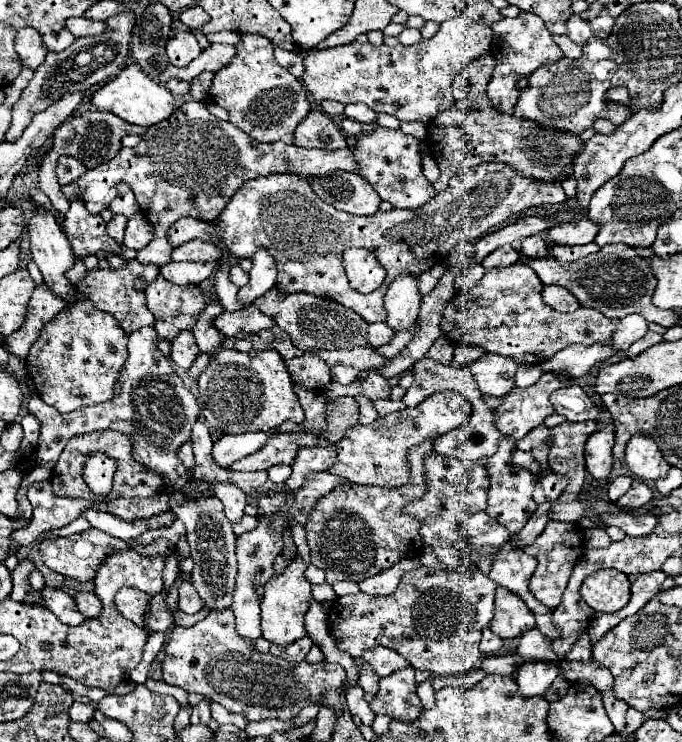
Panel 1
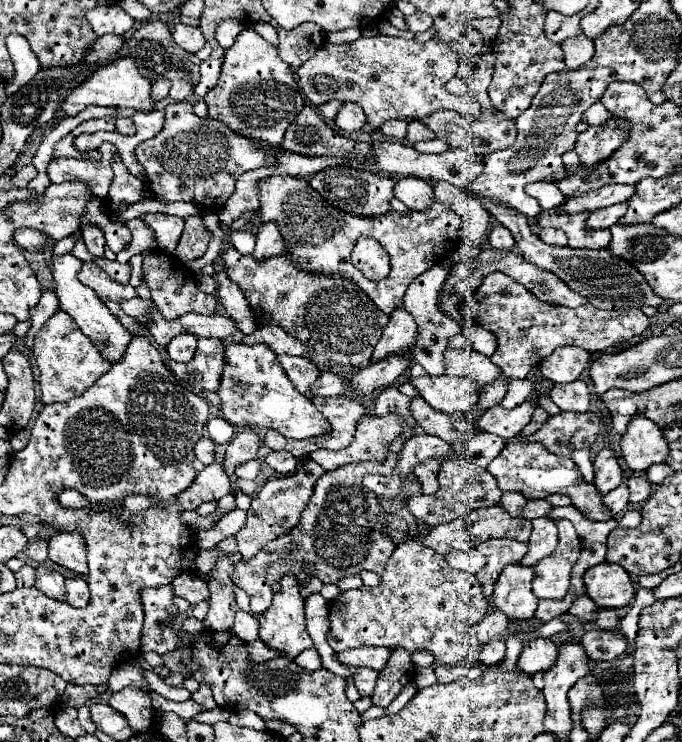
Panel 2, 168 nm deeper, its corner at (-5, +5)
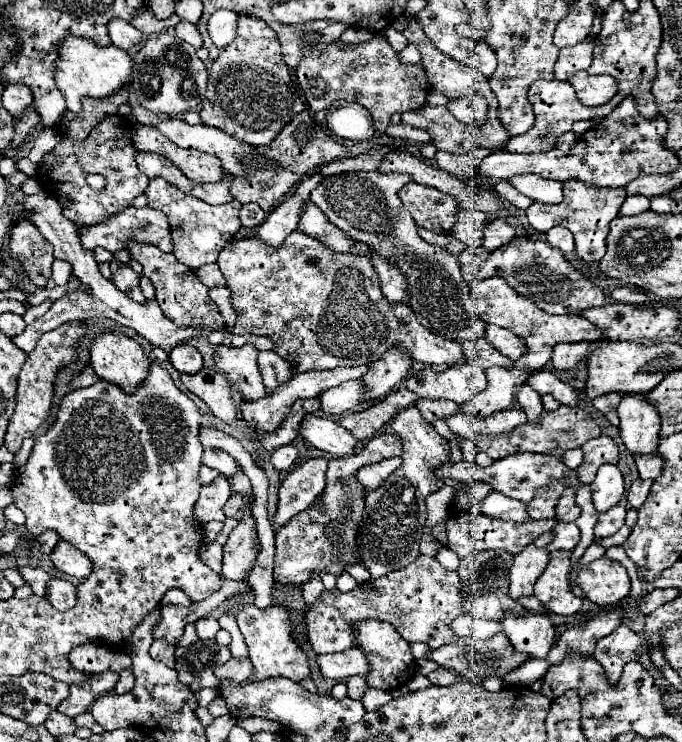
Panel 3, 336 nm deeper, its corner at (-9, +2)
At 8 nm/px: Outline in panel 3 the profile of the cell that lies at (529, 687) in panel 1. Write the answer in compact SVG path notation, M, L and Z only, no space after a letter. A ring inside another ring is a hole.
M524 611L520 615L504 615L500 623L514 649L534 659L544 659L554 645L556 631L548 613Z

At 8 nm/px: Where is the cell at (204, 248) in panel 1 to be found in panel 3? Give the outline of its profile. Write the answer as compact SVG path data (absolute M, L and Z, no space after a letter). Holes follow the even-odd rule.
M156 177L150 179L150 185L146 189L146 197L148 197L148 205L166 213L168 223L170 223L170 231L172 231L172 243L174 243L174 257L188 265L190 269L198 269L202 265L208 263L216 263L218 253L226 247L226 243L238 233L240 225L240 203L232 201L226 205L208 205L192 195L182 193L180 189L176 189L174 185L170 185L168 181Z

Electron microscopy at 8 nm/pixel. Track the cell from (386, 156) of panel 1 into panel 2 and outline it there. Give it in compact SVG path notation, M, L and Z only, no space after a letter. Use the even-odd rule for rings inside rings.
M406 176L402 180L396 180L394 196L402 200L410 210L426 210L434 202L432 186L418 176Z

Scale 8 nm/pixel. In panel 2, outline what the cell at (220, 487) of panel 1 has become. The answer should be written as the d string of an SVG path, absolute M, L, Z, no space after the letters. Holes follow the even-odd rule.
M246 428L242 430L240 434L236 434L228 448L226 448L226 456L224 456L224 470L226 474L232 478L234 472L236 472L236 466L256 458L256 450L260 446L260 436L252 430L252 428Z

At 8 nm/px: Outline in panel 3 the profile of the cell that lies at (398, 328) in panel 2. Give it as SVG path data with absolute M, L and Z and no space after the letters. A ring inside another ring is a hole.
M398 347L388 349L388 353L384 353L380 361L372 363L368 373L362 377L362 383L366 389L364 399L372 401L388 395L408 375L412 363L414 361Z

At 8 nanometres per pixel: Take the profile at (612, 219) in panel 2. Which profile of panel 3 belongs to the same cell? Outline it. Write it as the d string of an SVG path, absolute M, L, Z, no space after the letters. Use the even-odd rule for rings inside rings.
M630 195L626 197L620 215L638 215L642 211L650 209L650 199L644 199L644 195Z

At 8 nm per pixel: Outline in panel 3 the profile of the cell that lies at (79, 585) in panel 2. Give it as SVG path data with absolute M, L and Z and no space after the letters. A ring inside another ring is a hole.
M52 579L48 581L48 595L46 599L58 609L68 611L76 605L76 585L64 581L64 579Z

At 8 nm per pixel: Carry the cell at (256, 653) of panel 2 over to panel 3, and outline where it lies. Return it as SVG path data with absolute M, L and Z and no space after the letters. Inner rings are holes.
M232 657L228 663L218 667L214 671L214 675L218 679L230 679L230 681L240 683L240 681L252 677L252 663L250 663L250 659L234 659Z

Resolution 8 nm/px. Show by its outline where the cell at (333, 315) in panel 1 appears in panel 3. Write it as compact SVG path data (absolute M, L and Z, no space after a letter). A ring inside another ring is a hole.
M292 231L280 247L268 247L268 243L264 243L258 235L230 241L218 257L218 267L228 281L232 307L236 311L236 323L228 327L228 331L234 335L254 333L272 339L272 351L284 357L296 373L334 369L340 365L370 365L392 347L400 347L410 359L426 365L460 365L466 361L460 343L428 331L408 305L390 305L384 299L380 279L376 279L376 269L366 255L336 253L330 247L324 247L318 239L312 239L302 231Z

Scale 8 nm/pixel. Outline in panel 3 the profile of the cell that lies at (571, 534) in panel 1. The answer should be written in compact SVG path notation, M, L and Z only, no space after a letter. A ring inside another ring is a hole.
M560 549L556 551L556 555L550 555L546 571L534 585L534 595L550 613L574 615L582 607L582 599L576 597L568 587L568 569L570 551Z

